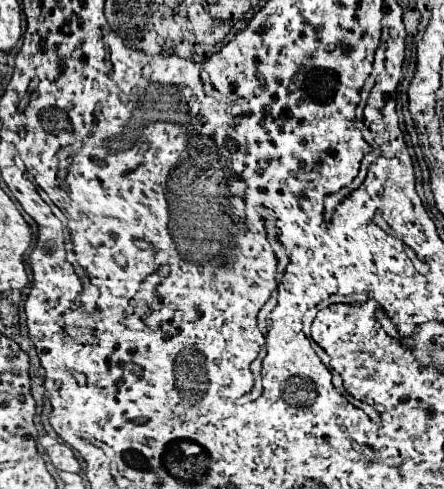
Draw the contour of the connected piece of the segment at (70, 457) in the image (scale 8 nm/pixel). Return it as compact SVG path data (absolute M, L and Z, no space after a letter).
M54 444L52 448L46 450L46 454L50 456L50 464L54 464L56 470L64 470L64 472L80 472L82 470L82 462L74 456L72 448L68 448L66 444Z

